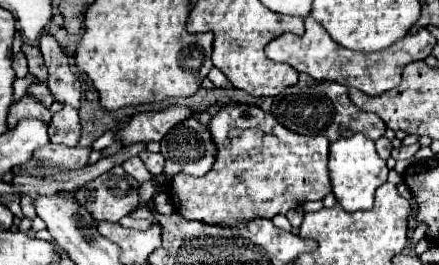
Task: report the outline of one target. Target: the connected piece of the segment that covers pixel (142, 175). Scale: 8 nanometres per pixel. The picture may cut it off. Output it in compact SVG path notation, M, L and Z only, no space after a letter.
M132 157L132 159L128 159L122 167L126 169L126 173L128 173L130 177L138 179L140 183L144 183L144 181L150 181L150 179L152 179L150 171L144 167L144 163L140 161L140 157Z

